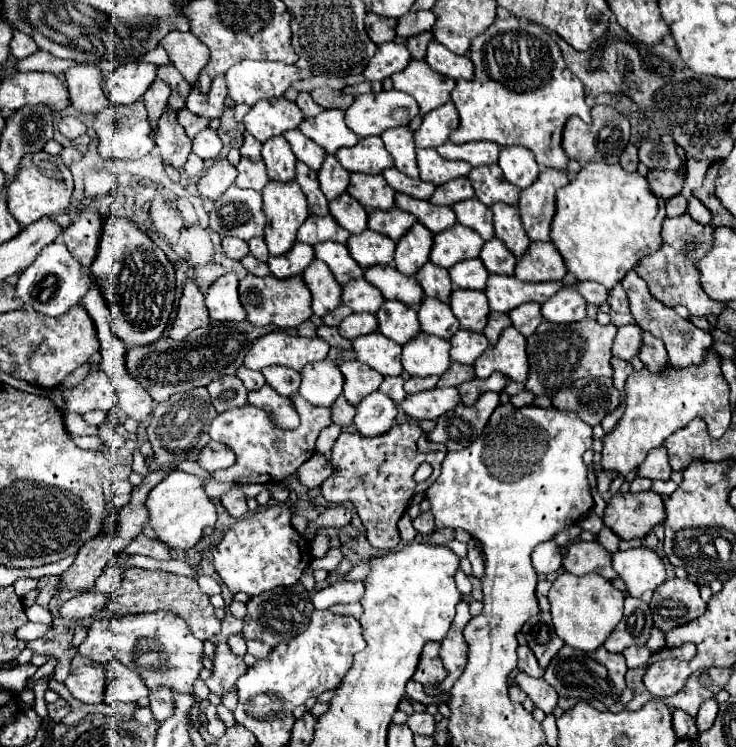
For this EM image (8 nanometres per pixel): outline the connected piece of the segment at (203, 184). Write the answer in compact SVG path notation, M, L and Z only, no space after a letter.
M219 158L211 168L207 168L197 180L197 190L203 198L217 200L237 178L235 166L231 166L225 158Z

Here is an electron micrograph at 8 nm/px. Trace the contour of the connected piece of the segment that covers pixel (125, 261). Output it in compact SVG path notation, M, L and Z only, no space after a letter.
M107 218L91 274L113 314L113 332L125 348L145 346L163 336L175 300L175 268L153 240L127 218Z

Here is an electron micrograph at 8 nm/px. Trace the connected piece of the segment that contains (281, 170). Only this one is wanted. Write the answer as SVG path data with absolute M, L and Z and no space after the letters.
M275 136L263 144L263 162L267 166L269 180L291 182L295 180L295 154L291 152L283 136Z

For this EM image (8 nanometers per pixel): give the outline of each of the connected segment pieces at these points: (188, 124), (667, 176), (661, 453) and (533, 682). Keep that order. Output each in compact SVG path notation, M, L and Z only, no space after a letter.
M183 108L183 110L177 112L177 122L185 128L185 132L187 132L189 138L195 138L201 130L205 130L205 128L209 126L209 120L207 120L207 118L195 116L195 114L189 112L187 108Z
M651 170L647 174L647 180L651 184L651 190L657 196L663 196L669 200L671 196L677 196L683 190L683 174L681 172L669 172L669 170Z
M663 446L653 448L647 454L645 462L637 468L637 476L645 476L645 478L651 478L651 480L669 480L671 466L669 466L669 460L667 460L667 450Z
M519 672L515 682L533 700L533 704L537 708L541 708L545 714L553 712L553 708L557 706L557 692L543 678L531 678L531 676L525 676L523 672Z

